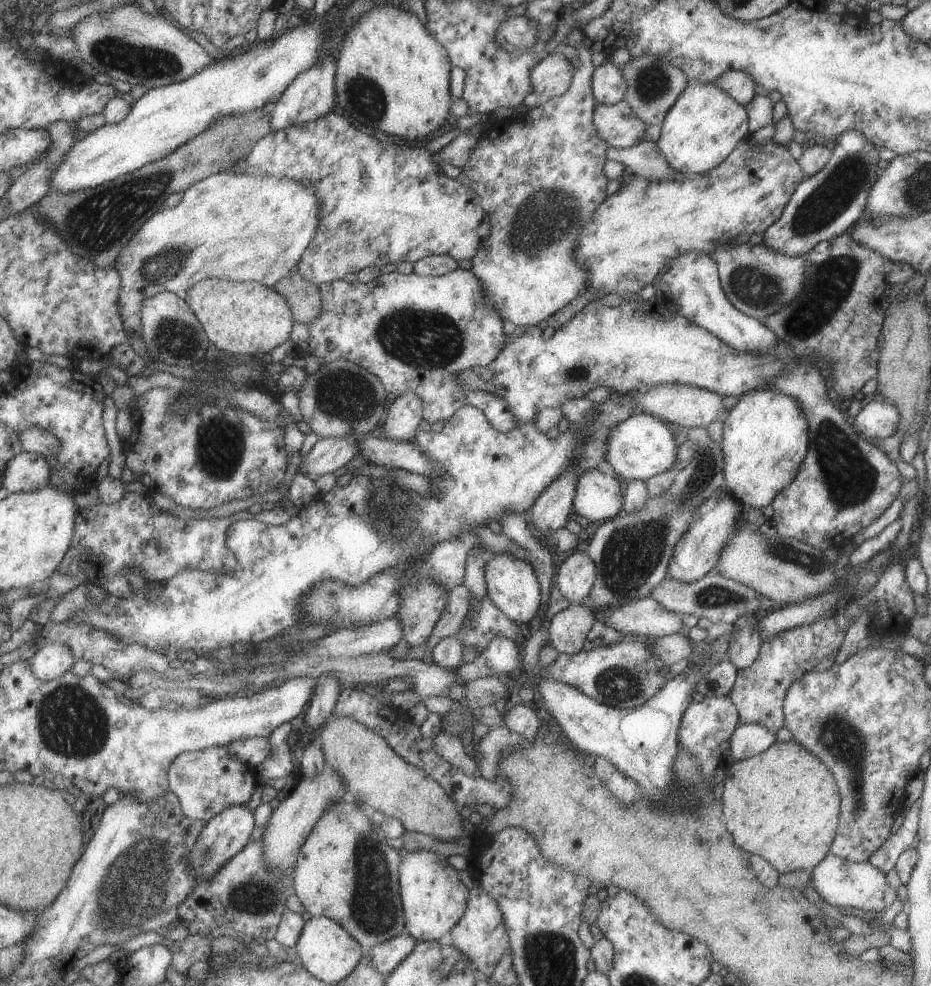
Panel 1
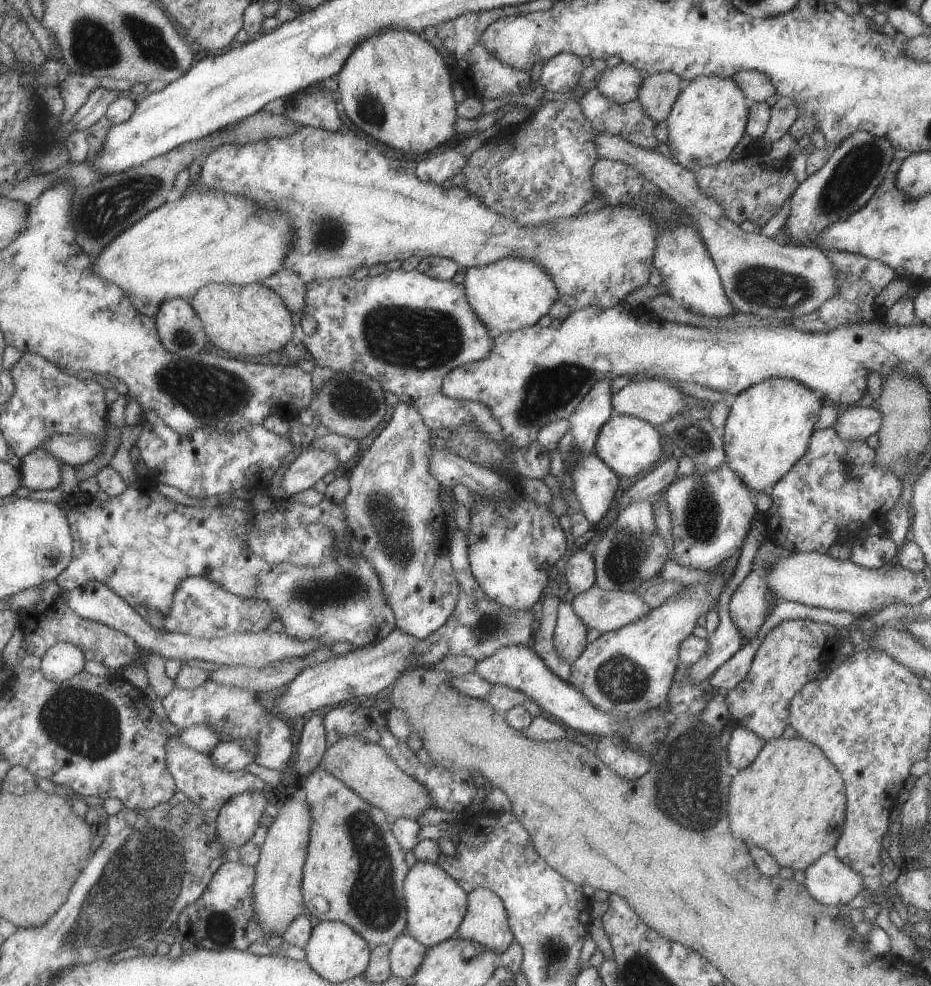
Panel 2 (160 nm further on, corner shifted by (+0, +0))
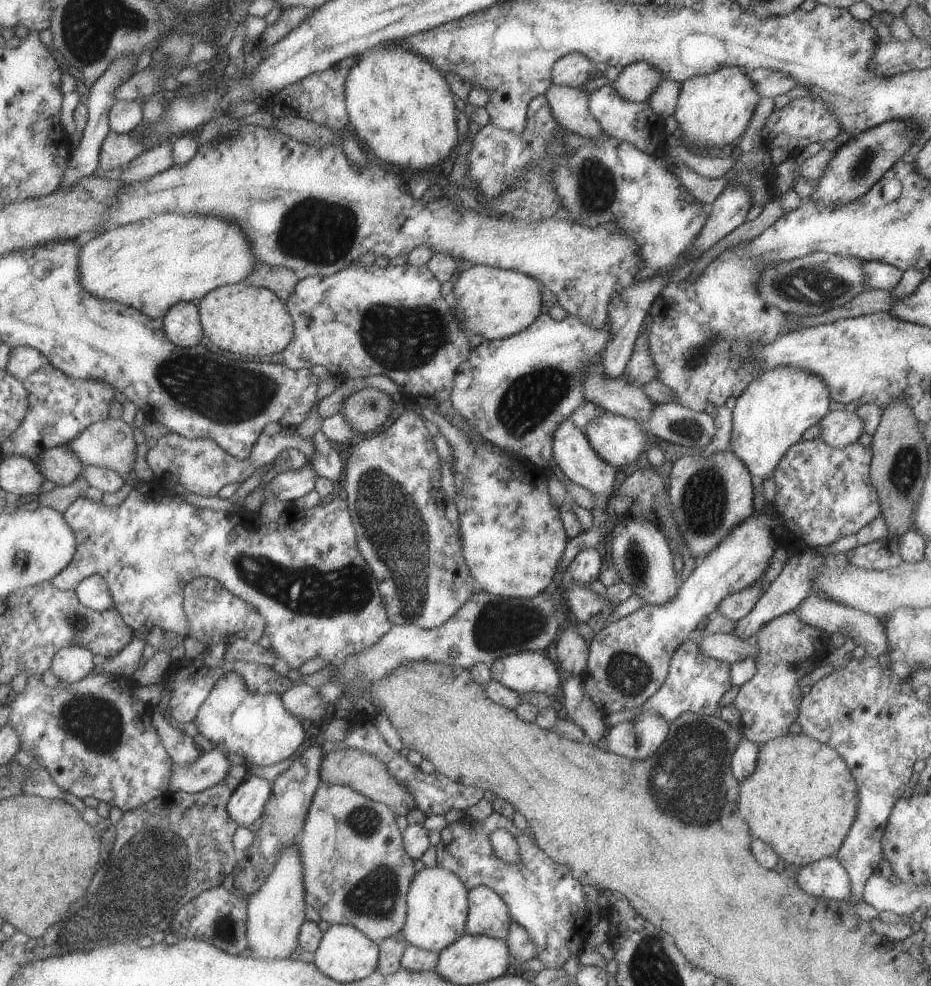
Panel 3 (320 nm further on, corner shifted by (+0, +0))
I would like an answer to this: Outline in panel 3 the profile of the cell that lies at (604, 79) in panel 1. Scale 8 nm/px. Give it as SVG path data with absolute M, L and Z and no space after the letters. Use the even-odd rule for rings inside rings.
M632 62L625 65L611 83L616 93L625 101L647 101L656 89L662 74L648 62Z

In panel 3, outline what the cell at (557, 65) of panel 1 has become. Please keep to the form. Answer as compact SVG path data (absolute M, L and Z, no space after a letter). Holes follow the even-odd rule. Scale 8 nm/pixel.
M567 53L558 58L550 70L549 83L554 85L567 85L571 88L581 87L587 82L594 71L594 64L584 54Z

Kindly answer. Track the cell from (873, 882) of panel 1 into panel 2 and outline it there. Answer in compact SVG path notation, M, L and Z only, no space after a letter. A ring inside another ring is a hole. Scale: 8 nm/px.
M831 852L821 855L807 866L803 884L822 905L845 909L848 902L865 887L861 880L862 877Z

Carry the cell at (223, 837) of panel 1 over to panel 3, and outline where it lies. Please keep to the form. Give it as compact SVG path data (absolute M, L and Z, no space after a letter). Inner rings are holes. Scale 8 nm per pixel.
M253 773L233 784L233 792L226 804L227 814L239 825L246 826L260 818L273 786L267 779Z

